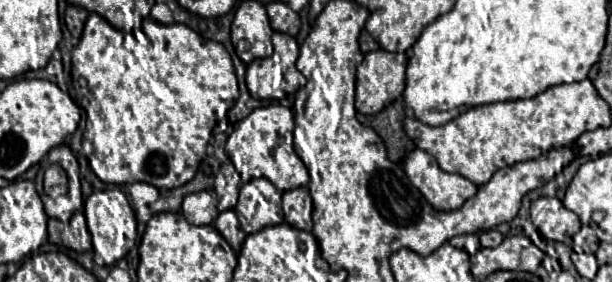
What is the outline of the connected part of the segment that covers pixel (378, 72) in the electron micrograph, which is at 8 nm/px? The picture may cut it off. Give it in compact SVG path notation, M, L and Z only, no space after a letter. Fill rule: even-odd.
M374 50L364 54L358 66L356 110L362 114L378 114L382 108L402 96L406 82L406 54Z

